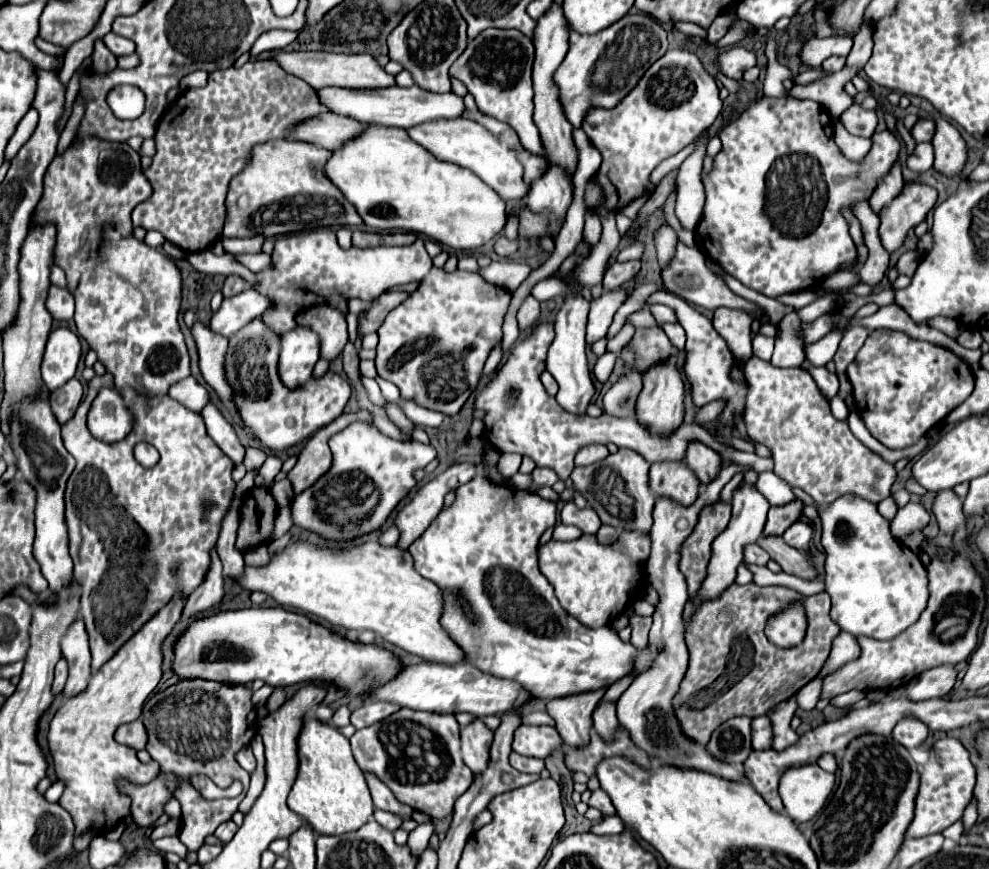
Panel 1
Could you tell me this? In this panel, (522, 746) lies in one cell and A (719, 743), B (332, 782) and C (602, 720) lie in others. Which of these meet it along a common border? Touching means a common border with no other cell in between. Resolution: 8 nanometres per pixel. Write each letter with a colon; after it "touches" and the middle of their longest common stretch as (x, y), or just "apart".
A: apart
B: apart
C: apart

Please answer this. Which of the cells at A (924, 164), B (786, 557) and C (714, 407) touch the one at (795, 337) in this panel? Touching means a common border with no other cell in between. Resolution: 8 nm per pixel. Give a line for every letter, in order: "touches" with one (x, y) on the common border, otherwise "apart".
A: apart
B: apart
C: apart

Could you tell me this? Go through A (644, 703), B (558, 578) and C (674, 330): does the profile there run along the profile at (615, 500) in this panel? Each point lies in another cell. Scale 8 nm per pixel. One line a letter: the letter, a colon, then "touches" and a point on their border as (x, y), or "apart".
A: touches (652, 516)
B: touches (635, 531)
C: apart

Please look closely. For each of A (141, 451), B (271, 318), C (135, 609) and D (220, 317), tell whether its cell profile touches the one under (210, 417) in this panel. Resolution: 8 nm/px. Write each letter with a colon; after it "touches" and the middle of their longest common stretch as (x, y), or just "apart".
A: apart
B: apart
C: touches (213, 440)
D: apart

